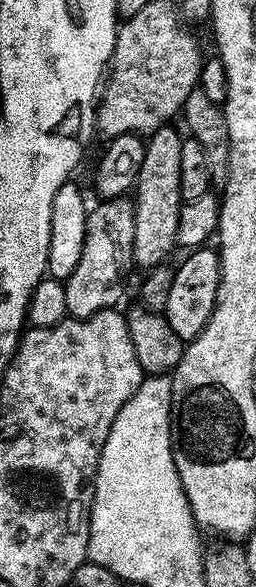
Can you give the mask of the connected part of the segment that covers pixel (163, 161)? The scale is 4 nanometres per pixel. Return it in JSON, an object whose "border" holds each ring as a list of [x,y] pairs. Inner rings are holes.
{"border":[[[176,125],[160,126],[154,134],[148,135],[145,142],[145,155],[142,167],[139,168],[135,183],[137,198],[133,202],[135,212],[135,244],[133,245],[134,263],[142,268],[162,265],[165,258],[177,246],[177,228],[179,226],[179,212],[181,211],[181,193],[179,192],[179,152],[183,141],[183,134],[176,130]]]}

